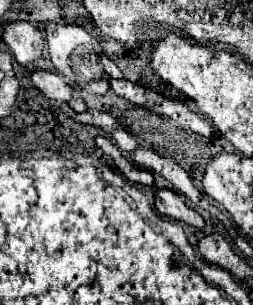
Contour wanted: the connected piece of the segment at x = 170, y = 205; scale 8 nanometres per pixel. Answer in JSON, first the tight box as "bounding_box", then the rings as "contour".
{"bounding_box":[155,188,205,230],"contour":[[[169,188],[157,190],[157,194],[155,194],[155,208],[163,216],[169,216],[173,220],[187,222],[187,224],[191,224],[191,226],[195,226],[199,230],[205,226],[205,220],[201,218],[201,214],[197,210],[189,208],[185,204],[185,200],[175,190],[169,190]]]}

